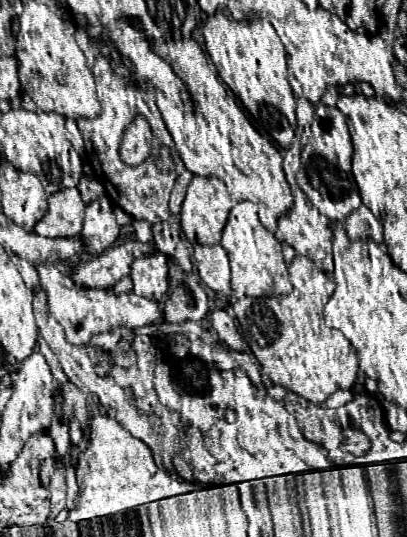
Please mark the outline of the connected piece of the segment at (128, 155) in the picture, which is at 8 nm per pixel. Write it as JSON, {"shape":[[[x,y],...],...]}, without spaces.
{"shape":[[[136,116],[132,124],[126,128],[120,142],[120,160],[128,166],[138,166],[150,156],[150,138],[152,130],[144,116]]]}

